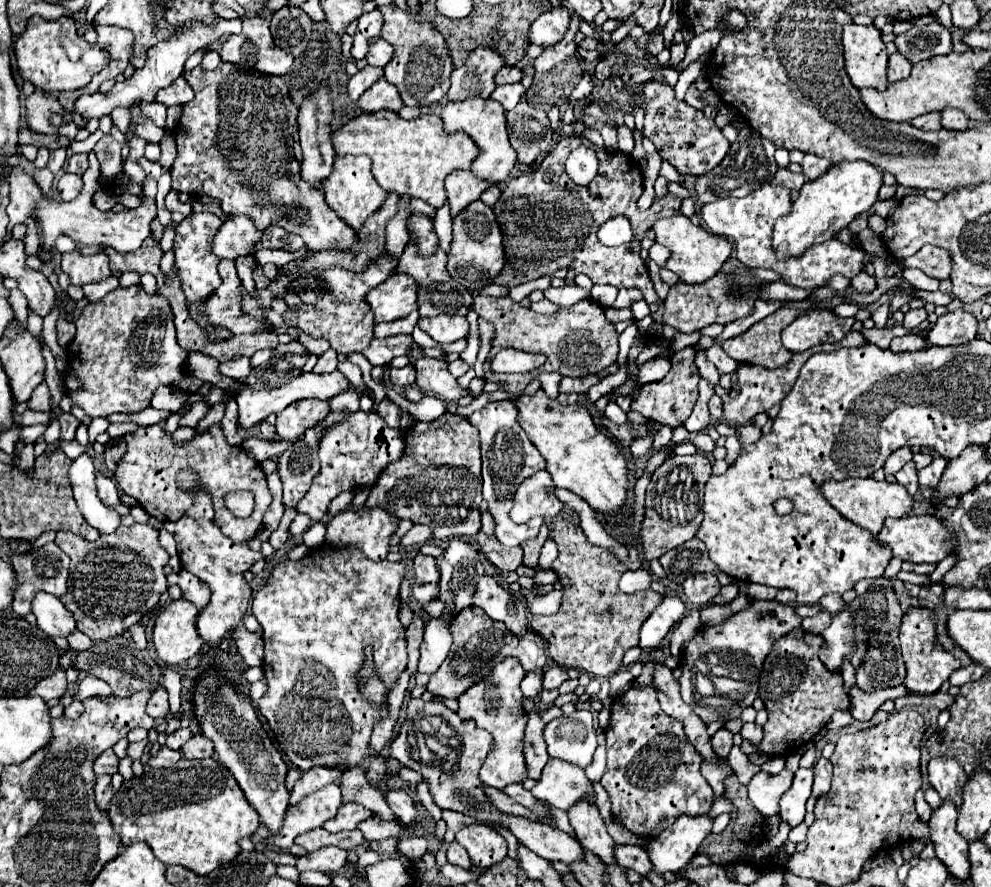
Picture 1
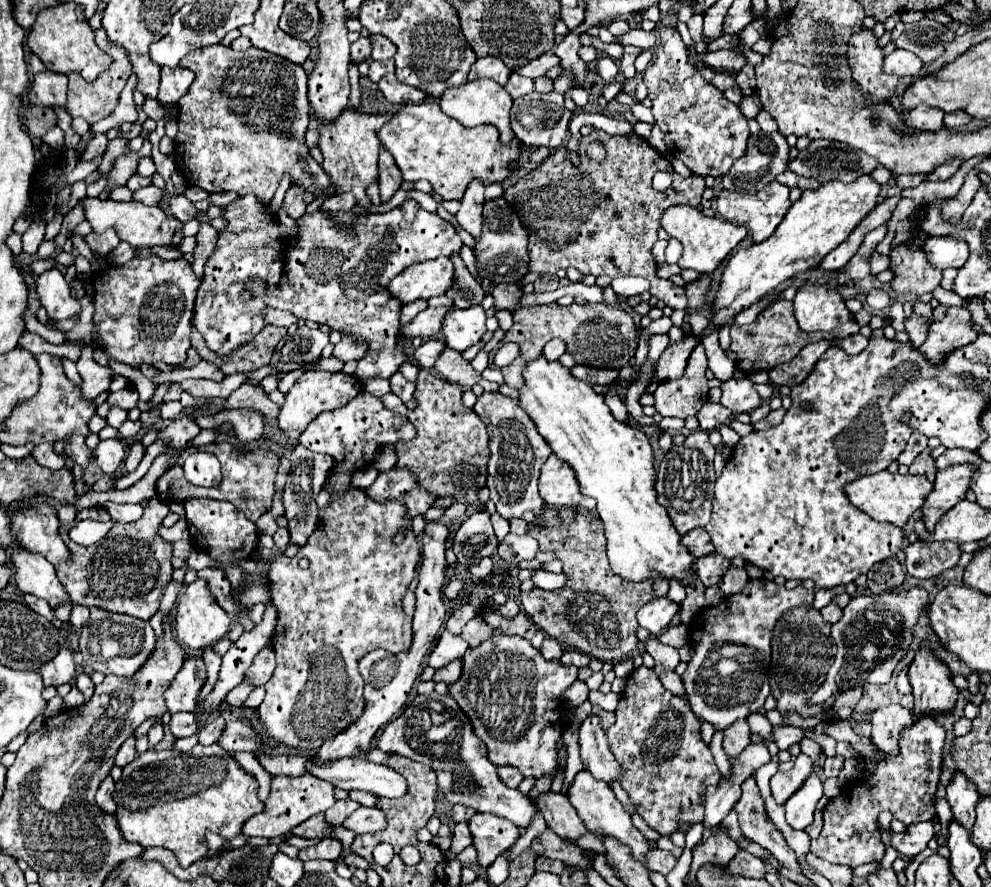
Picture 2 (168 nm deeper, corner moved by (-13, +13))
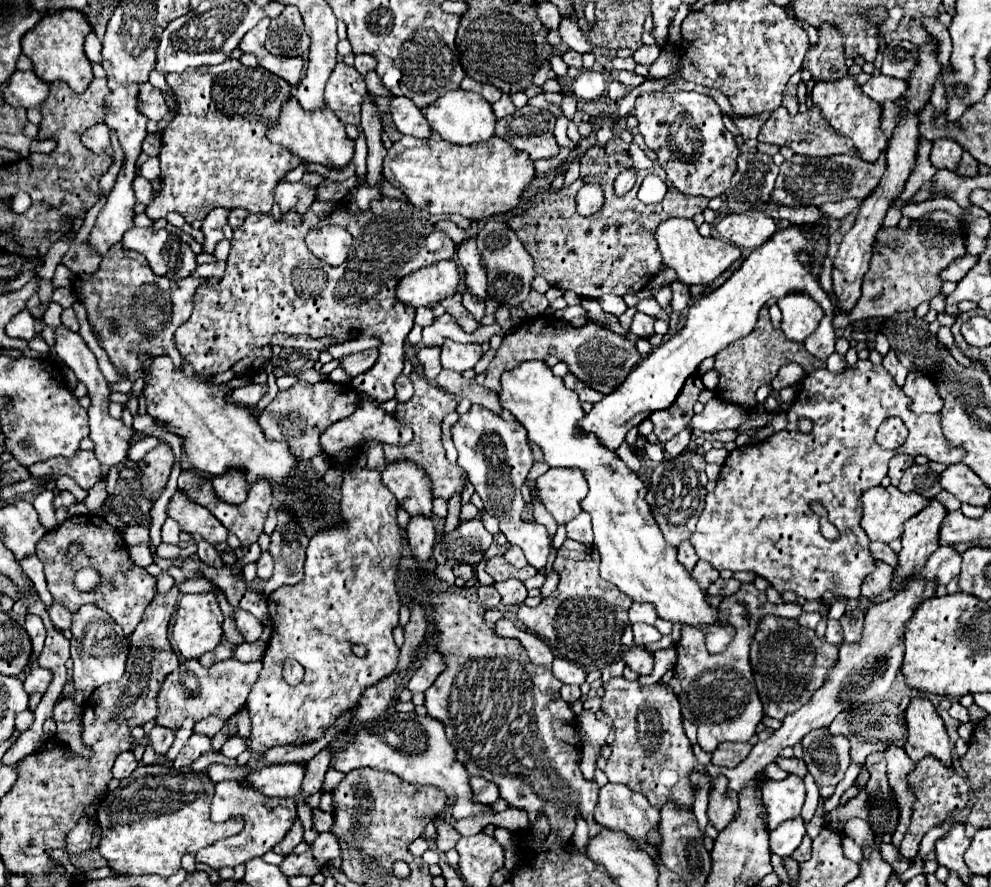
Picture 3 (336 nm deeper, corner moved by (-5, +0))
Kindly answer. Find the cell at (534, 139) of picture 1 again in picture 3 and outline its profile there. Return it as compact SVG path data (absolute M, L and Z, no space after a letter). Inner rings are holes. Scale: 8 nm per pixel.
M526 104L512 116L498 120L496 134L514 148L528 152L532 160L552 158L560 150L554 140L554 124L556 118L550 112Z

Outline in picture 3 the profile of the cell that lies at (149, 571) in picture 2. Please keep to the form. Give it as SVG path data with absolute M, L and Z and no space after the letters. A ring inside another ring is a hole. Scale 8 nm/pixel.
M84 514L64 520L64 524L46 532L46 536L36 544L36 556L44 564L48 590L56 602L64 604L70 612L76 612L82 604L98 604L116 620L116 624L122 626L126 634L130 634L138 626L144 608L152 602L156 594L156 578L152 578L144 568L132 564L126 544L122 540L122 532L102 520L102 516ZM70 544L80 544L80 552L76 554L76 558L66 556ZM84 566L92 566L102 574L100 588L86 594L78 592L72 586L74 574Z

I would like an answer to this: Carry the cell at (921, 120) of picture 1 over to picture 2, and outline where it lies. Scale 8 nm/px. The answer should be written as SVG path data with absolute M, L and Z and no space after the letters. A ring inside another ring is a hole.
M918 105L916 109L908 111L906 121L910 127L916 127L918 131L938 131L944 123L944 111L928 105Z

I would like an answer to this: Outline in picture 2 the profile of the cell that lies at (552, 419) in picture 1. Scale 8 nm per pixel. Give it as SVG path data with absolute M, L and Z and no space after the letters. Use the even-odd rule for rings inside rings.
M538 357L534 363L528 363L528 367L524 369L520 407L532 417L532 421L538 427L538 433L548 441L554 455L572 467L580 491L596 499L596 511L604 521L604 533L608 539L608 559L612 571L628 581L654 579L662 573L666 579L676 577L682 585L694 585L692 579L686 579L686 571L694 565L694 559L690 557L688 549L680 545L680 535L676 533L670 517L666 515L666 509L656 501L656 475L652 463L654 455L648 437L640 429L614 419L608 405L604 403L604 395L596 393L592 385L574 379L570 369L562 367L558 361L550 363L544 357Z

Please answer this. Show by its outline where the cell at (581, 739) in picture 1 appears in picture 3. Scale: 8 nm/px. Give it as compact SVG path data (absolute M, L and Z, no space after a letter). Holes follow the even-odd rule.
M606 784L604 788L600 788L598 806L594 810L594 820L612 832L626 834L628 838L634 840L636 850L644 850L644 846L648 844L648 830L656 830L660 826L660 810L654 808L646 800L644 794L632 792L624 784Z

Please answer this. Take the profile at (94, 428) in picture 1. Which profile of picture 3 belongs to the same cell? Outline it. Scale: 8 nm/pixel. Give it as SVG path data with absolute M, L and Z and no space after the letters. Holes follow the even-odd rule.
M76 452L72 460L64 460L64 456L54 456L52 460L34 464L28 468L32 476L48 476L48 474L66 474L78 482L80 488L90 490L100 478L100 462L94 452Z

